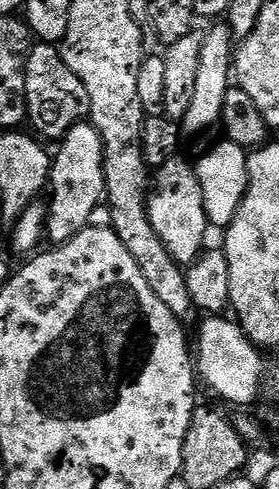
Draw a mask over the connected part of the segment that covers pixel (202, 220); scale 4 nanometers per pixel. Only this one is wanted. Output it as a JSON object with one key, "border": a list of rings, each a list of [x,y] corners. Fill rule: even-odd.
{"border":[[[172,157],[156,170],[147,198],[149,222],[157,238],[163,243],[173,260],[182,267],[188,267],[201,256],[206,248],[205,232],[211,229],[203,207],[203,187],[192,164]]]}

